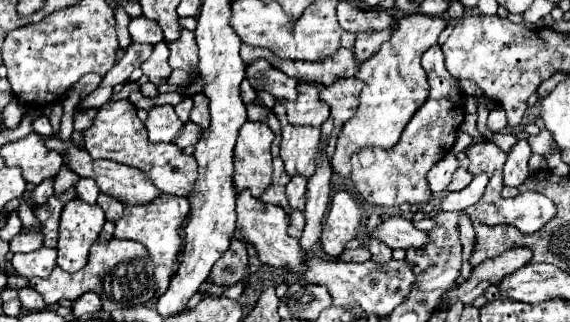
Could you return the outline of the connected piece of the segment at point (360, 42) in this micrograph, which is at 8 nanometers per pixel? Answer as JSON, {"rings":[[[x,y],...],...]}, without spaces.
{"rings":[[[394,18],[394,24],[392,24],[390,28],[386,28],[386,30],[360,32],[360,34],[356,36],[356,44],[354,44],[354,56],[356,56],[356,60],[358,60],[358,62],[364,62],[364,60],[368,60],[374,52],[378,52],[378,48],[382,46],[382,42],[386,42],[386,40],[392,36],[396,24],[398,24],[398,18]]]}

